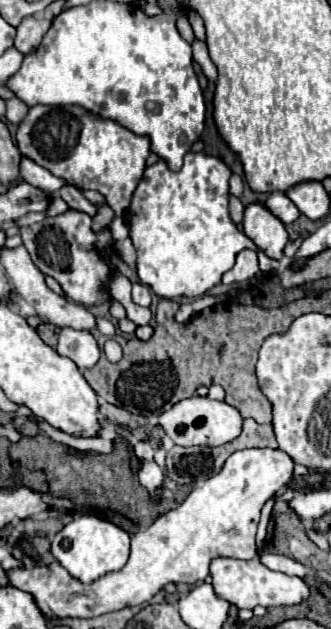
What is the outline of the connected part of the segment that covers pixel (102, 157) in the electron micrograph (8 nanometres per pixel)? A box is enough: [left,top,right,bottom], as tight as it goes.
[16,105,150,217]

